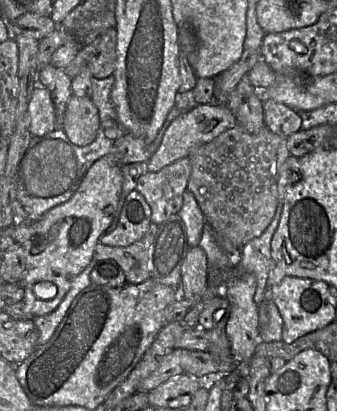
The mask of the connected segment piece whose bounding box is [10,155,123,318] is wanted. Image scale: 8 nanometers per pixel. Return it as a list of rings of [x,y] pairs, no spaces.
[[[105,155],[98,159],[88,169],[81,184],[73,196],[65,203],[53,207],[40,219],[31,225],[15,225],[14,238],[25,251],[26,269],[22,279],[22,286],[25,291],[24,303],[27,312],[35,317],[44,316],[53,312],[61,303],[71,287],[73,279],[80,274],[93,258],[93,252],[100,236],[110,226],[117,204],[121,195],[123,175],[121,164],[112,155]]]

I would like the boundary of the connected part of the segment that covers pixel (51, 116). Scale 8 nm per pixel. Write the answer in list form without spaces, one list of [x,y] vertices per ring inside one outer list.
[[[37,86],[29,103],[30,133],[44,136],[56,128],[55,106],[51,93],[44,86]]]

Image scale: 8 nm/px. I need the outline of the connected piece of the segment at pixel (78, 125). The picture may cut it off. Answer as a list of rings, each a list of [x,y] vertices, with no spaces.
[[[72,95],[67,103],[62,127],[69,140],[77,146],[94,141],[99,128],[99,113],[90,97]]]

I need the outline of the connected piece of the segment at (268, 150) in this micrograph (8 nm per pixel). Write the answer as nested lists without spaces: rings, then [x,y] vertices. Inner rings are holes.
[[[236,125],[189,153],[187,158],[191,162],[191,174],[187,190],[195,196],[206,222],[214,231],[241,249],[251,239],[260,236],[271,223],[278,205],[280,169],[289,156],[286,138],[273,133],[268,127],[250,133]]]

